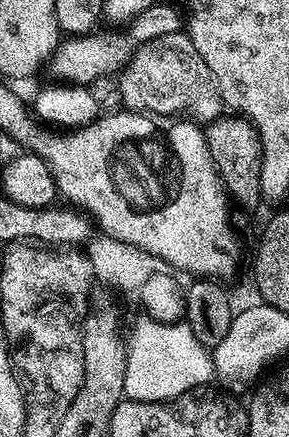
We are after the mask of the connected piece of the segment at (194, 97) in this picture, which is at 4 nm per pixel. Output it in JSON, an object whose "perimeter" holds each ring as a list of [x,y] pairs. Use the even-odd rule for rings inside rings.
{"perimeter":[[[190,33],[157,36],[134,48],[136,50],[118,75],[119,98],[126,109],[144,116],[186,115],[199,124],[214,122],[224,113],[223,98],[219,95],[213,72],[209,72],[209,64],[201,60],[201,52],[193,48]]]}

